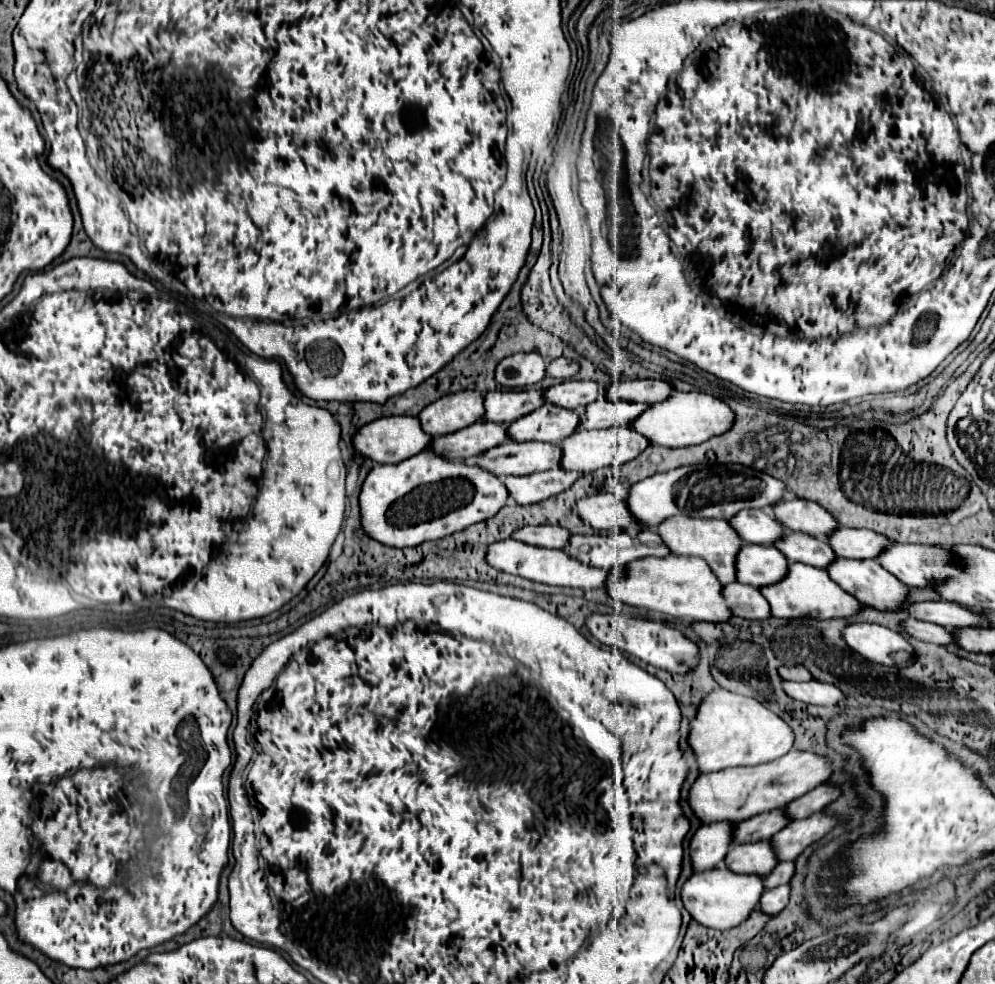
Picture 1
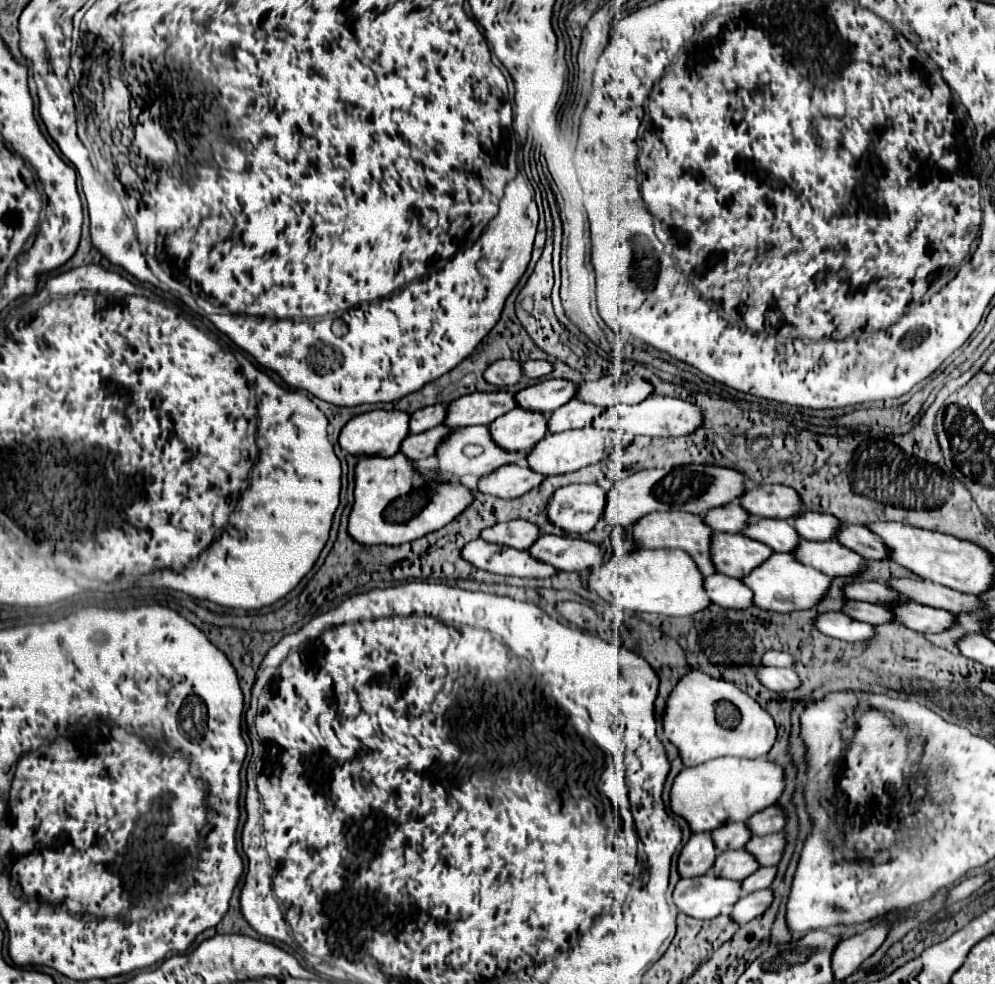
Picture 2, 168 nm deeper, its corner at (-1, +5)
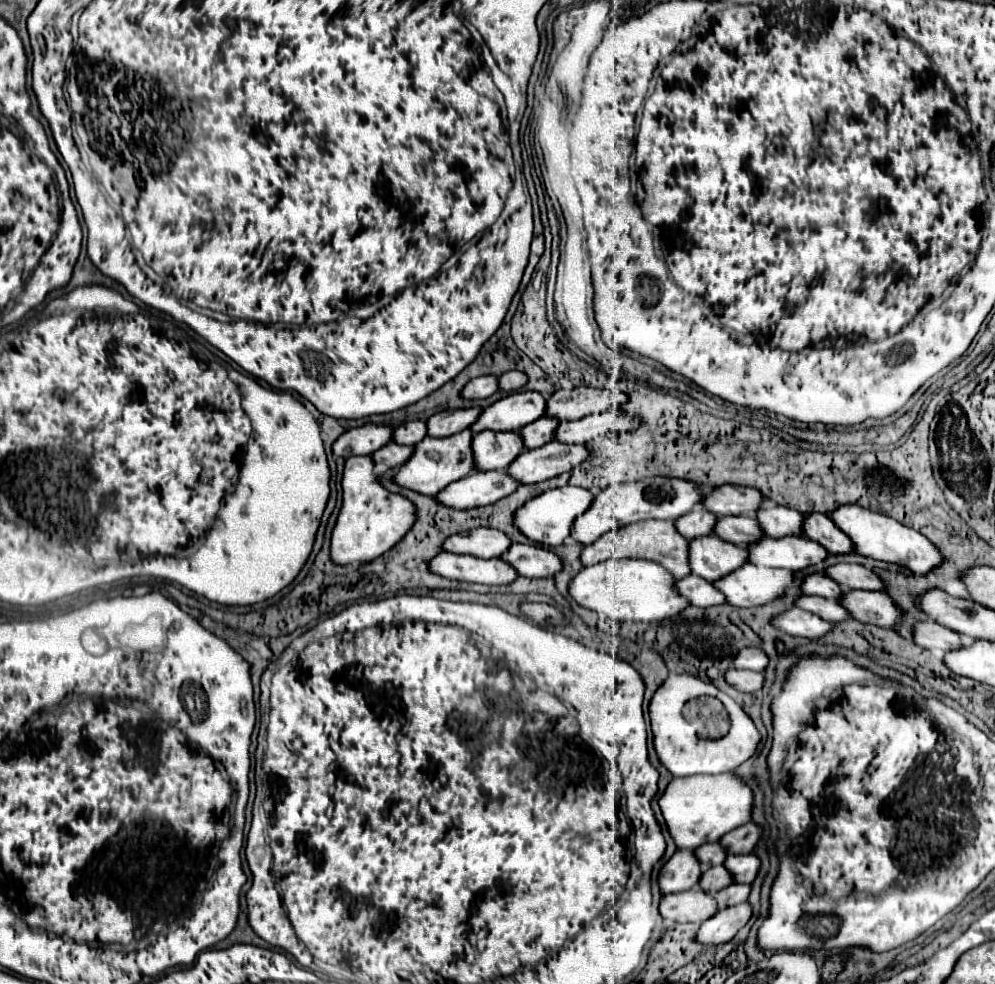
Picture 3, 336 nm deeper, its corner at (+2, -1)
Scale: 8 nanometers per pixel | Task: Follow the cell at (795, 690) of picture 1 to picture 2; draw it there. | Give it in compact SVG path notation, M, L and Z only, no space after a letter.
M759 666L757 670L759 682L773 690L773 692L791 692L801 686L799 676L791 668L769 668L769 666Z

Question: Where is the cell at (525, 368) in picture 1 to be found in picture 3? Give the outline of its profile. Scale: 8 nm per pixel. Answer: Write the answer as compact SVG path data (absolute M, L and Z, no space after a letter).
M480 376L480 378L474 378L470 380L460 396L466 398L466 400L476 400L476 398L488 398L492 396L494 392L498 390L498 378L496 376Z

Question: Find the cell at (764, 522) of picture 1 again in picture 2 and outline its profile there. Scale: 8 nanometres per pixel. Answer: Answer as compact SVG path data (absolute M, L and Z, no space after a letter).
M735 500L721 508L709 510L703 518L705 518L705 524L711 526L715 532L743 532L751 516L749 512L745 512L745 508L741 508L739 500Z

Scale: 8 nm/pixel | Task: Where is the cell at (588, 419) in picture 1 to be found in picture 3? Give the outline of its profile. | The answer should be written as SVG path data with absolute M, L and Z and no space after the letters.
M542 416L536 422L530 422L524 426L524 430L518 430L522 442L524 442L524 450L532 450L532 448L540 448L546 442L550 442L554 438L556 426L560 422L556 418L550 416Z

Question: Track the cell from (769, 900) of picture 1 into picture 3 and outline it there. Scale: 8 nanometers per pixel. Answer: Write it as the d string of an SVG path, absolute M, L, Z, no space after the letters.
M748 902L720 910L712 918L702 922L702 926L696 932L696 942L704 946L730 942L736 936L736 932L750 920L750 916L752 916L752 908Z

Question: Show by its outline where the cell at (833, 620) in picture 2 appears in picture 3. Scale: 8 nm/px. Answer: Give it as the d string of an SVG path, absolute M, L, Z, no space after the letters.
M790 608L782 614L778 614L778 618L774 618L772 626L790 636L806 636L806 638L820 638L832 630L830 622L824 622L822 618L818 618L806 610L798 610L798 608Z

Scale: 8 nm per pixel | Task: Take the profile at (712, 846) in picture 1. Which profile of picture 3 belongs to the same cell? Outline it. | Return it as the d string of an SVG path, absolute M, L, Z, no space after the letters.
M676 850L672 858L660 868L658 886L662 894L684 892L698 884L700 880L700 862L692 850Z

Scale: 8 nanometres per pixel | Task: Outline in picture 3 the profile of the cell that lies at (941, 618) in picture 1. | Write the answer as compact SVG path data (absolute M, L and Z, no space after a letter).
M808 574L800 584L800 590L802 594L814 594L814 596L832 598L832 600L838 600L842 596L842 588L824 574Z

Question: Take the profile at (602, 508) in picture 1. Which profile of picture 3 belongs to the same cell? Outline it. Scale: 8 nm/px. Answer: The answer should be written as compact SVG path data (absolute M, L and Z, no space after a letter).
M562 486L562 488L554 488L554 490L546 490L542 492L538 498L532 498L530 502L526 502L526 506L520 506L514 512L514 526L530 540L544 544L544 546L560 546L572 530L572 522L574 518L578 518L578 514L586 512L592 504L594 496L584 490L584 488L576 488L576 486Z

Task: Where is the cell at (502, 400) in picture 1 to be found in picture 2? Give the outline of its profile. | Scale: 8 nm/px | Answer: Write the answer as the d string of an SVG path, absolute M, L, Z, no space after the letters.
M473 392L461 396L459 400L449 404L449 414L445 424L451 428L465 428L465 426L489 426L497 416L513 410L517 406L515 396L511 392Z

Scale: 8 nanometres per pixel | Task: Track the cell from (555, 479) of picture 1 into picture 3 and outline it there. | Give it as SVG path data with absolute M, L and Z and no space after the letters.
M506 470L496 472L474 472L468 474L468 478L462 478L458 482L452 482L446 486L446 490L440 490L436 494L436 500L444 506L466 510L476 506L488 506L498 502L500 498L512 494L516 490L518 482L508 476Z

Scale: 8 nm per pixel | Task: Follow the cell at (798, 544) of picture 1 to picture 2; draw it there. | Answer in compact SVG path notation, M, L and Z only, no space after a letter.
M751 518L749 526L743 530L745 536L759 540L767 546L771 546L775 552L795 552L797 544L801 542L801 536L797 536L797 530L789 520L775 520L775 518Z

